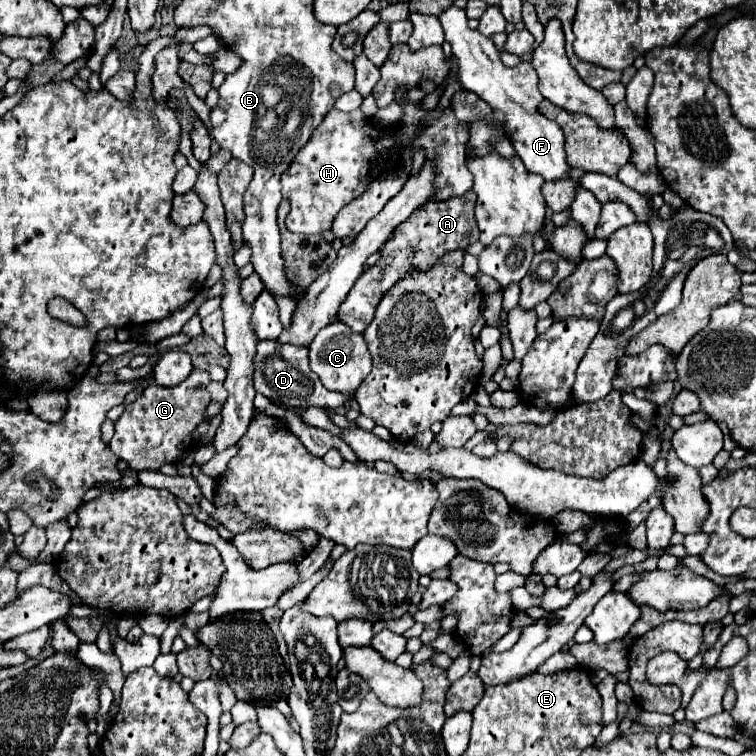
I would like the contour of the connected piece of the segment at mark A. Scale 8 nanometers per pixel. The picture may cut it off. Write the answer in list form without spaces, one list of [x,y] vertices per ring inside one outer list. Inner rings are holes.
[[[468,191],[466,195],[462,195],[458,199],[450,199],[446,203],[428,201],[422,207],[418,207],[418,211],[414,211],[414,215],[410,215],[410,219],[406,219],[402,225],[396,227],[394,235],[380,249],[380,255],[382,255],[380,261],[374,267],[366,269],[358,277],[358,281],[350,289],[348,297],[340,305],[338,319],[342,323],[346,323],[352,331],[362,333],[366,329],[366,325],[372,321],[374,309],[380,303],[382,295],[398,279],[402,279],[406,275],[406,271],[412,271],[412,267],[428,269],[444,253],[454,251],[454,249],[466,249],[468,245],[476,243],[478,241],[478,225],[474,219],[474,203],[476,203],[476,195],[474,195],[474,191]]]

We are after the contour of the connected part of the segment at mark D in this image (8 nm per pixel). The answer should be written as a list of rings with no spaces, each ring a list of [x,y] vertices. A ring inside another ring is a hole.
[[[276,339],[258,341],[254,355],[254,389],[268,397],[272,403],[282,403],[290,407],[342,407],[352,395],[340,395],[336,391],[326,391],[318,375],[314,375],[308,367],[308,349],[282,345]]]

